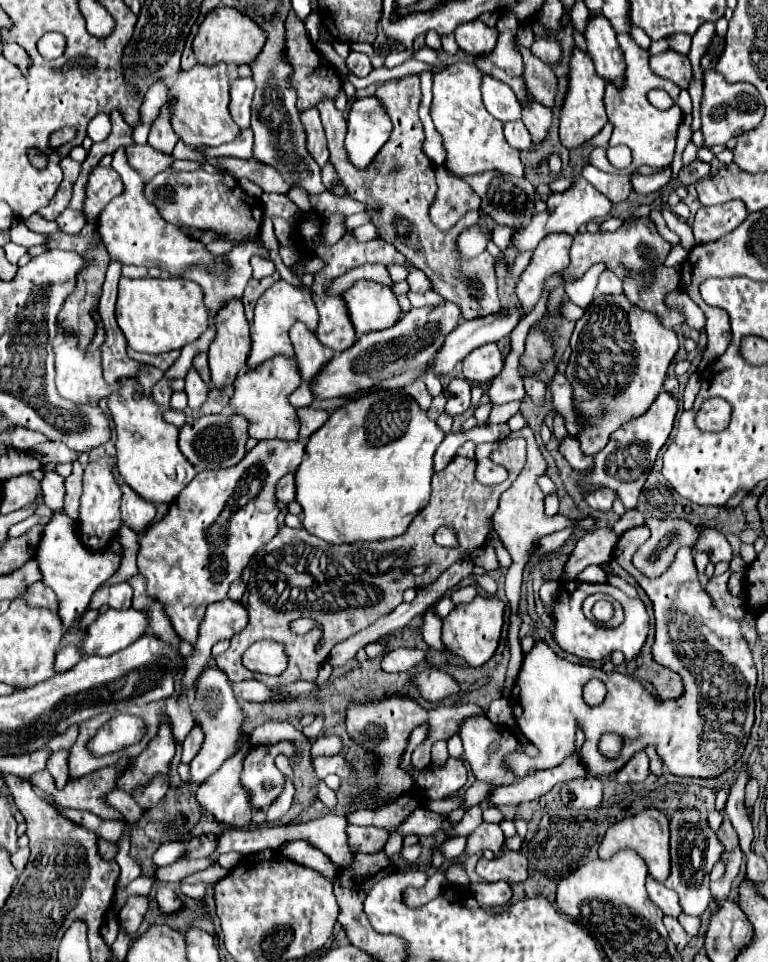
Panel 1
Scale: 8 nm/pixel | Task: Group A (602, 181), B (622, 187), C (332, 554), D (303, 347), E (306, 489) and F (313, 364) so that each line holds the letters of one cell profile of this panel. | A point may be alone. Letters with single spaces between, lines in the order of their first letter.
A B
C
D F
E

